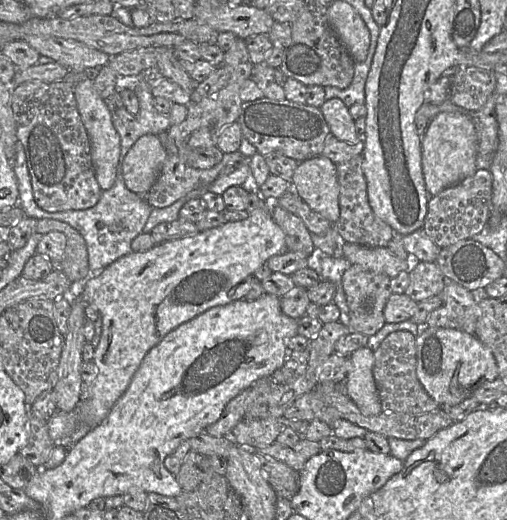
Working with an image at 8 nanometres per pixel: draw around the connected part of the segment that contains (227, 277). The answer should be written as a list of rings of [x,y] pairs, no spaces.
[[[257,208],[253,210],[244,220],[229,221],[219,227],[211,228],[205,231],[200,231],[197,234],[177,240],[165,241],[161,244],[154,245],[150,250],[144,252],[130,252],[99,273],[90,274],[89,277],[81,285],[81,298],[86,302],[86,305],[95,306],[103,320],[102,334],[98,346],[95,348],[93,361],[97,368],[97,376],[91,386],[84,387],[82,399],[77,407],[70,412],[56,411],[52,417],[47,420],[48,430],[51,439],[58,446],[66,446],[74,444],[72,435],[80,424],[88,425],[92,430],[100,426],[107,418],[115,404],[124,395],[128,389],[136,371],[140,367],[144,357],[149,351],[155,347],[168,333],[180,326],[181,324],[190,321],[191,319],[205,313],[206,311],[228,305],[234,301],[242,300],[251,287],[252,280],[255,278],[254,273],[267,261],[276,255],[284,254],[288,251],[285,241],[285,235],[282,229],[276,224],[272,218],[269,209]]]

